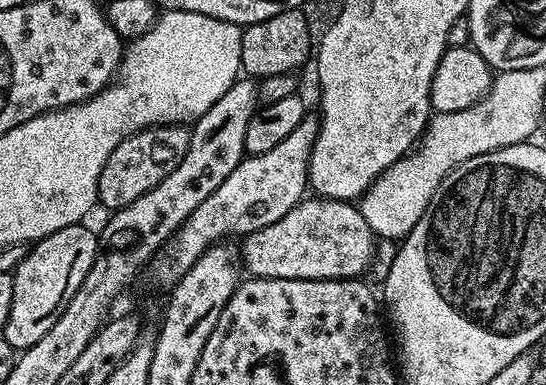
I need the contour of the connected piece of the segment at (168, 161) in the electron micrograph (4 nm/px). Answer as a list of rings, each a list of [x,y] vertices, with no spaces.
[[[184,124],[149,126],[147,130],[131,134],[118,144],[118,148],[114,148],[114,152],[110,152],[110,160],[106,160],[102,176],[98,176],[97,199],[111,212],[138,200],[138,196],[150,192],[150,188],[154,188],[180,163],[189,144],[190,130]]]

